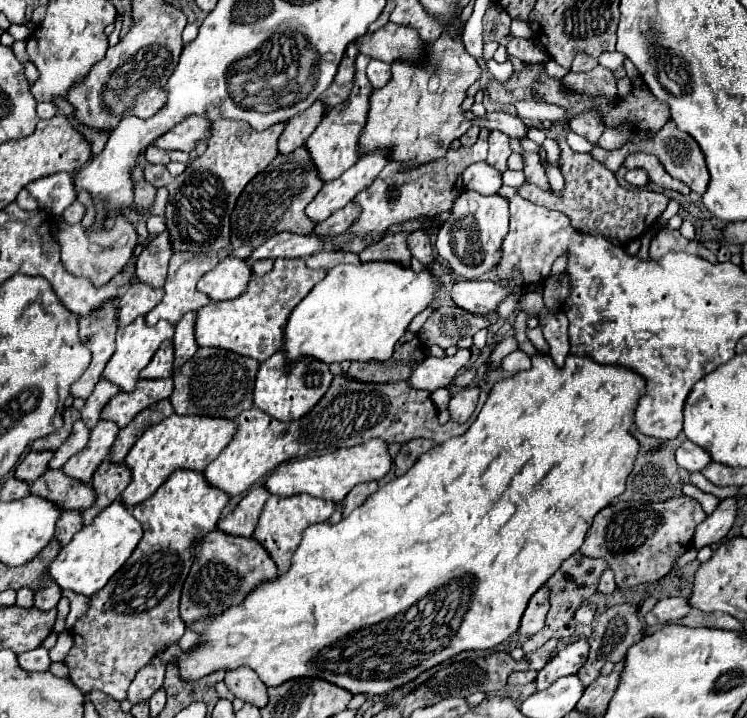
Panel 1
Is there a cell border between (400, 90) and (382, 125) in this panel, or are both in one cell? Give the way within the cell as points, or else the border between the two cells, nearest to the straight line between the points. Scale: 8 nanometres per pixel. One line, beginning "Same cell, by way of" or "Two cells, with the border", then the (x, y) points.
Same cell, by way of (386, 113)

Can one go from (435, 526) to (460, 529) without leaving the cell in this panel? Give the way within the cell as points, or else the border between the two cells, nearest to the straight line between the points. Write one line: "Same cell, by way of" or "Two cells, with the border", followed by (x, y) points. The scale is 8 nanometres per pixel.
Same cell, by way of (451, 519)

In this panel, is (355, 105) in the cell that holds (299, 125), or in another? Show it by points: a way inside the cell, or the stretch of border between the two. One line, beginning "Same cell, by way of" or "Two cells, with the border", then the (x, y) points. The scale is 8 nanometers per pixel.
Two cells, with the border (304, 146), (306, 140), (308, 140), (308, 138), (316, 131), (318, 124), (320, 124), (322, 118), (325, 116), (325, 113), (327, 111)

